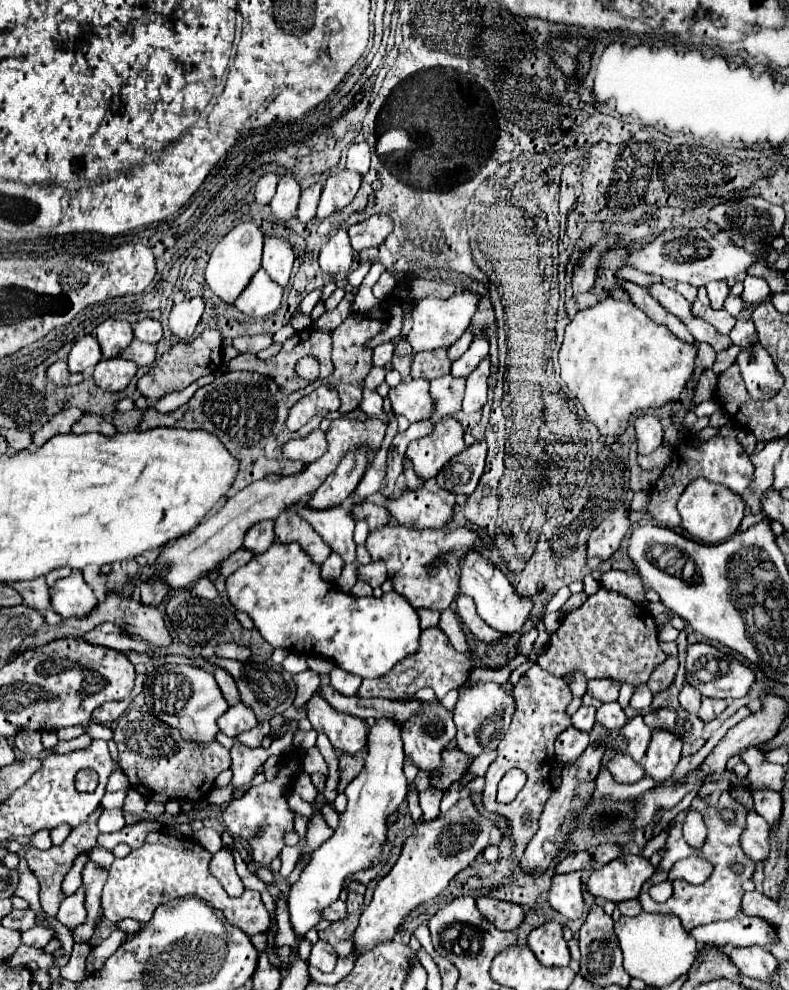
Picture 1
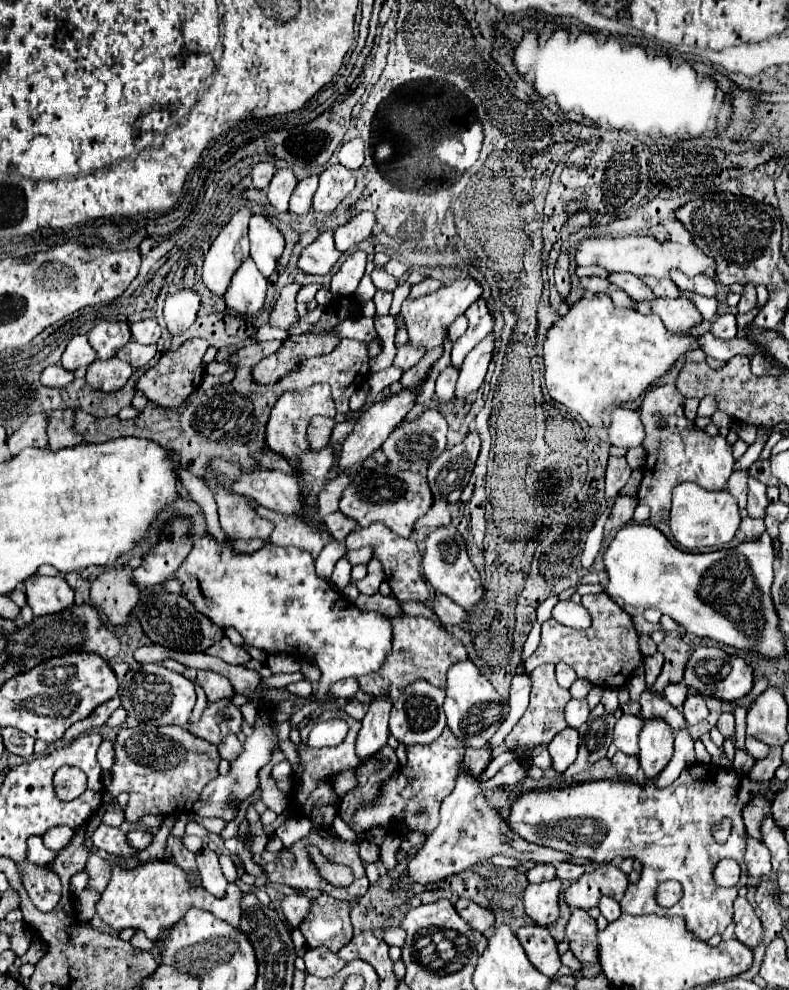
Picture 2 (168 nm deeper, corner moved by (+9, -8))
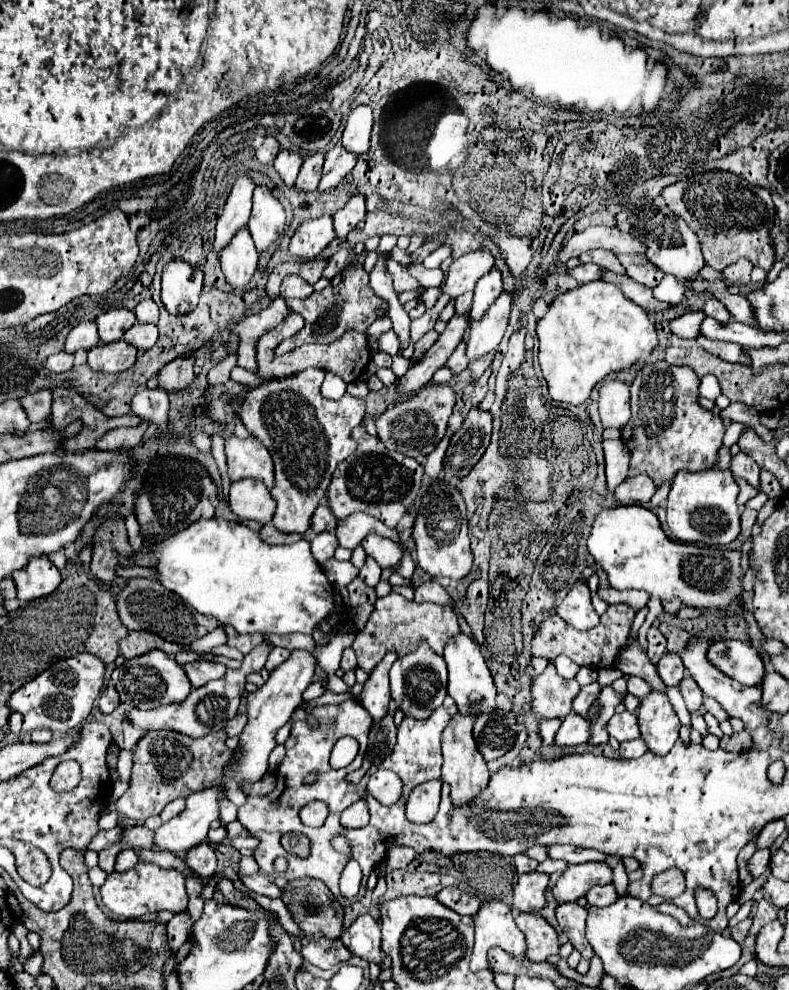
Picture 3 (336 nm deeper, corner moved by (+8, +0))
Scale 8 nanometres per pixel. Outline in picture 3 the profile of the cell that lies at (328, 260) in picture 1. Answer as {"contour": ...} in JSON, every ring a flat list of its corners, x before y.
{"contour":[[322,215,298,225,290,239,290,253,302,259,316,257,332,239,336,237,332,227,332,217]]}

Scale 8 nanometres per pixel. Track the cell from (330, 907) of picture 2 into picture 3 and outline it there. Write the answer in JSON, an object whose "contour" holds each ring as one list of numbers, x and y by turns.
{"contour":[[296,879,282,889,282,901,286,909,290,911,292,919,298,923,298,927,306,933,306,939,338,939,342,933,342,905,334,901,330,889,318,879]]}

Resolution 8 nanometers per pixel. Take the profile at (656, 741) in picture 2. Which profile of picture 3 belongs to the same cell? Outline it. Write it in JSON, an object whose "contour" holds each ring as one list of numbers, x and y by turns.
{"contour":[[652,691,642,697,638,707,638,725,640,735,652,753,666,755,672,749,678,739,680,721,666,693]]}

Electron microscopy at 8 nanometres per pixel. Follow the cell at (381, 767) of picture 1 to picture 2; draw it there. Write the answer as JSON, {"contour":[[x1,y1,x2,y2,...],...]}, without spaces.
{"contour":[[377,697,369,705,367,715,361,721,363,727,357,735,357,757,359,757,361,765,367,763,367,759,377,755,387,745,389,713,391,713,391,701,389,699,379,699]]}

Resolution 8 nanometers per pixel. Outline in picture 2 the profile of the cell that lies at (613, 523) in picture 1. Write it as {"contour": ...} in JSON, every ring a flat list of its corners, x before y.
{"contour":[[617,497,615,505,613,505,611,513,609,513,609,521,607,521,609,527,605,527,605,537,611,533,611,527,627,525,631,521,631,517,633,517,635,507,637,507,637,499,633,499,633,497]]}

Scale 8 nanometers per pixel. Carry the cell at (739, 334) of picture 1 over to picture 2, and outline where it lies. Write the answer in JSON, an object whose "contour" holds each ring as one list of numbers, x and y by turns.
{"contour":[[731,313,719,315,719,317,713,321,711,333,713,333,717,339,723,339,723,341,733,339,733,337,737,335,737,321,735,321,735,315,731,315]]}

